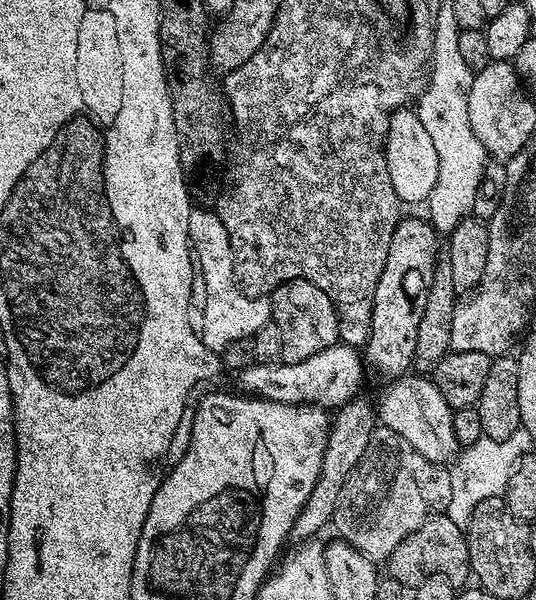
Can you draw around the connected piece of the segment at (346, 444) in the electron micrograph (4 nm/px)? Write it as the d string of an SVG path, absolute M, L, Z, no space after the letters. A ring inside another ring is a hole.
M362 396L350 399L335 409L328 429L326 450L322 454L322 470L318 474L318 482L314 482L314 490L310 490L310 498L306 498L306 506L302 506L298 518L294 518L290 533L293 541L303 542L319 537L321 535L319 532L327 524L329 527L333 523L336 507L342 494L342 486L354 470L358 458L362 458L372 433L376 431L377 427L378 420L375 407L372 402L370 404L362 399Z

